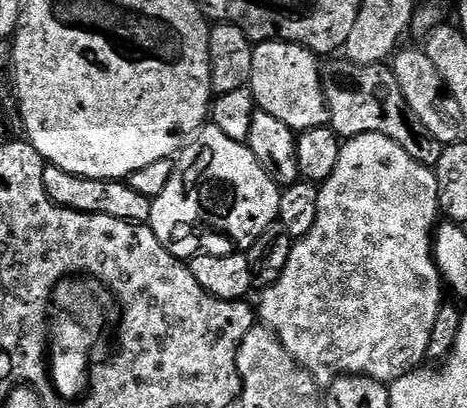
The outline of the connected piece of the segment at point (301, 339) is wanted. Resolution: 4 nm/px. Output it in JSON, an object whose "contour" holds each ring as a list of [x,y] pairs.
{"contour":[[[379,133],[368,135],[356,135],[343,140],[340,151],[340,163],[336,163],[336,171],[327,181],[321,182],[318,190],[318,210],[316,211],[316,223],[308,235],[297,238],[294,241],[292,251],[288,255],[288,263],[276,279],[267,289],[261,290],[262,297],[256,301],[256,317],[261,324],[278,336],[282,346],[292,355],[292,359],[302,369],[308,369],[310,376],[318,382],[319,386],[328,387],[338,377],[353,375],[356,377],[371,377],[377,381],[387,383],[408,375],[413,369],[419,368],[426,361],[428,343],[432,339],[432,327],[438,318],[438,312],[444,304],[444,282],[438,265],[434,261],[434,234],[440,221],[438,208],[438,180],[433,168],[424,163],[416,163],[400,143],[388,139]]]}

